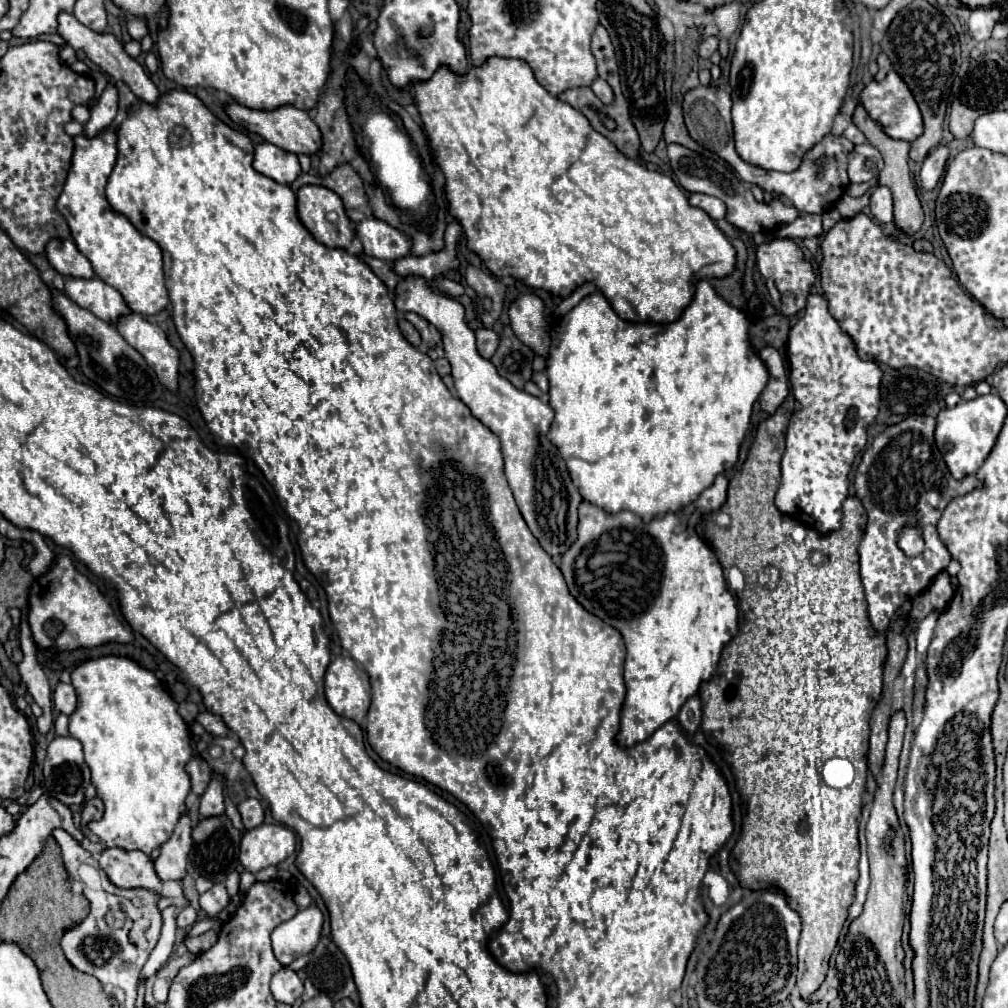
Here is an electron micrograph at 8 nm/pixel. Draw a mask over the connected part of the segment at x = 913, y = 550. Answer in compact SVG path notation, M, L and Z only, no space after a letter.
M907 524L899 530L899 538L897 538L897 546L899 550L903 550L903 554L907 556L919 556L923 552L923 532L919 524Z

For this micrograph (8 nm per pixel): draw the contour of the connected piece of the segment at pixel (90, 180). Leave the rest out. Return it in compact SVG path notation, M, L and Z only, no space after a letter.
M107 128L95 138L79 134L73 140L75 150L71 168L63 192L57 200L57 210L65 216L71 228L73 242L77 244L79 252L89 258L95 274L105 284L117 288L133 312L157 314L169 304L161 248L155 240L143 236L123 214L113 212L105 196L107 178L117 158L115 128Z

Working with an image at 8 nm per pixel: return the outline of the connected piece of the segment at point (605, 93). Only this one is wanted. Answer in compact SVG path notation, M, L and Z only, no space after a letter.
M597 78L597 80L593 82L591 90L595 92L595 96L597 96L603 104L611 104L611 102L613 102L613 90L611 90L611 86L609 86L603 78Z

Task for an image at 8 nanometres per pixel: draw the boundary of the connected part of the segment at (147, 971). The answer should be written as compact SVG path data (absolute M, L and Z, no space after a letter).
M165 908L163 910L163 930L161 930L161 938L157 942L157 946L153 948L147 964L143 966L141 970L141 978L139 982L145 984L171 956L173 952L173 946L175 946L175 932L177 932L177 924L175 924L175 918L173 918L173 908Z

